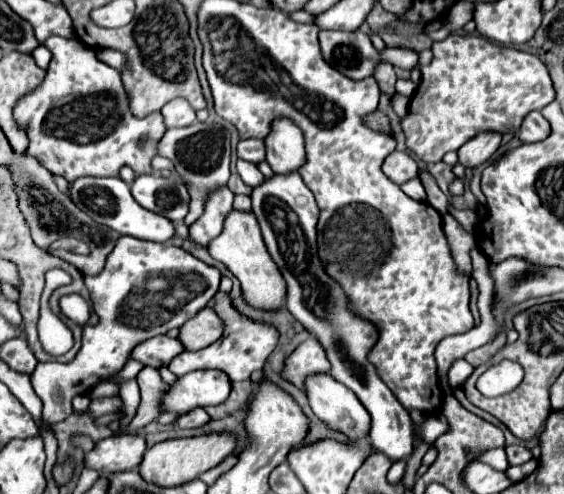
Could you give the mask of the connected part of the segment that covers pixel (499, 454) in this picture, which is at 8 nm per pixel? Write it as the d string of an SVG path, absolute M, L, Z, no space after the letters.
M503 448L489 450L489 452L481 454L481 456L479 456L479 462L491 464L495 470L503 470L503 472L509 468L509 462L507 462L507 456L505 456L505 450L503 450Z

